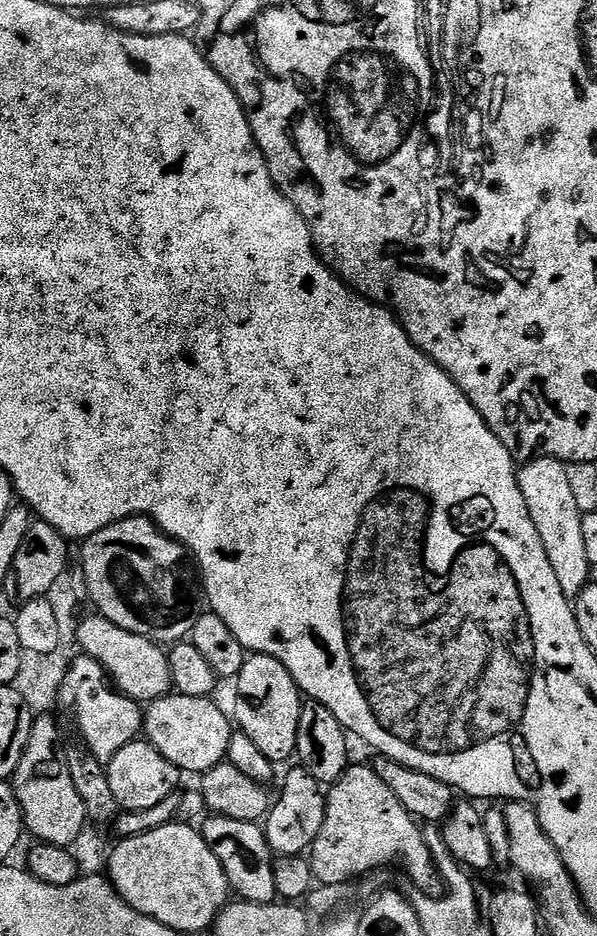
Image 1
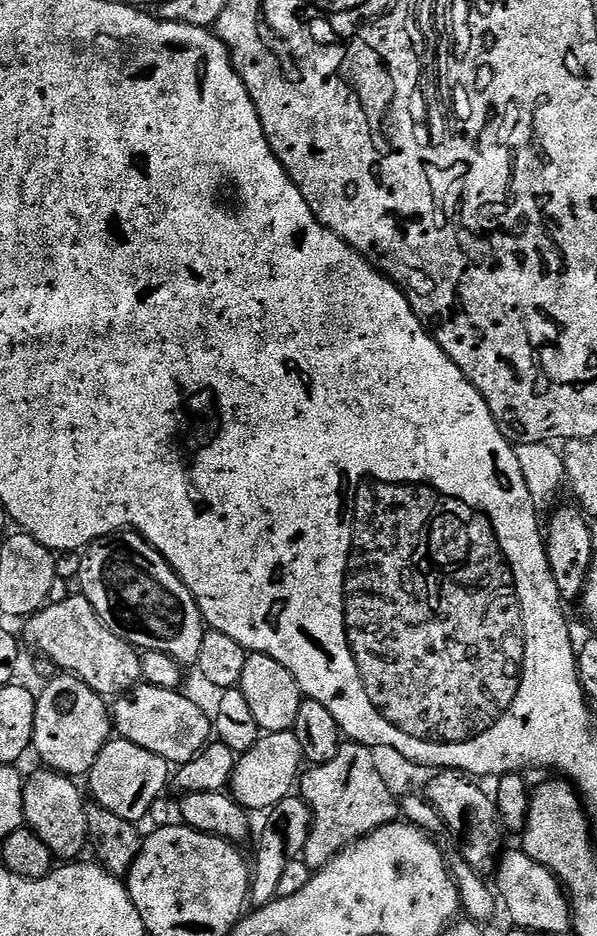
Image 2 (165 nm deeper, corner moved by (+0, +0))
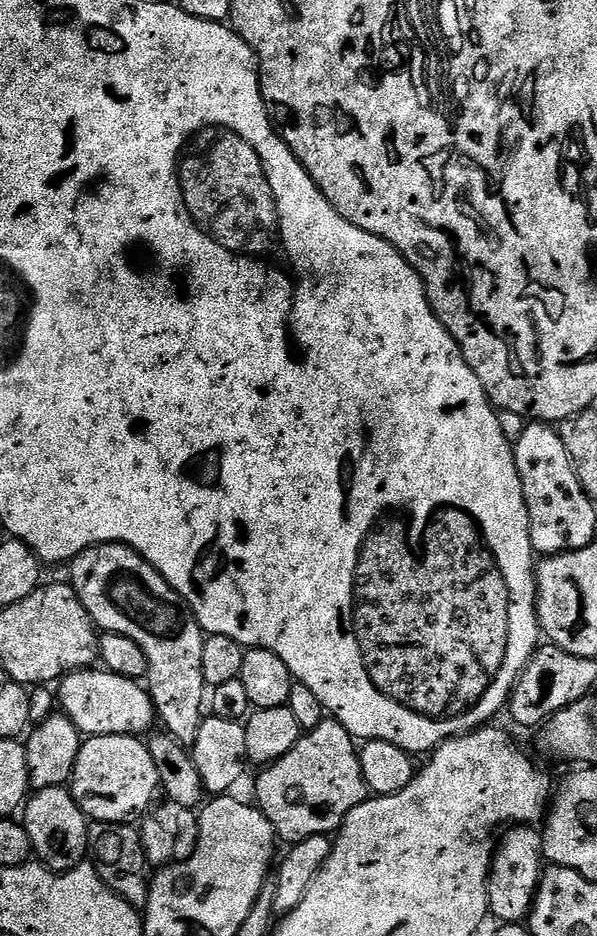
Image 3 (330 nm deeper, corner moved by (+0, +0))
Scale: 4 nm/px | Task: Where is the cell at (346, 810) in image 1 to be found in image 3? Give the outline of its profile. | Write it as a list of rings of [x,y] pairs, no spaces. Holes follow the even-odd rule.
[[[326,718],[321,724],[314,726],[314,730],[304,732],[299,742],[282,759],[275,760],[261,772],[264,773],[256,780],[255,803],[276,831],[277,837],[283,843],[285,840],[285,845],[288,846],[306,838],[335,833],[350,814],[350,810],[354,810],[354,806],[358,806],[370,796],[368,783],[362,774],[357,741],[348,733],[346,726],[331,718]]]

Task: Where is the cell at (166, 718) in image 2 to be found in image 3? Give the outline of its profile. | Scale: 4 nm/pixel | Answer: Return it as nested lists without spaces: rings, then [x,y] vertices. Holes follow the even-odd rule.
[[[99,667],[82,668],[78,672],[69,672],[67,676],[59,681],[60,704],[63,715],[74,722],[74,726],[85,737],[90,736],[134,736],[148,734],[153,731],[152,723],[157,723],[156,705],[153,704],[151,696],[148,695],[147,687],[141,686],[137,681],[130,678],[122,678],[118,674]]]

